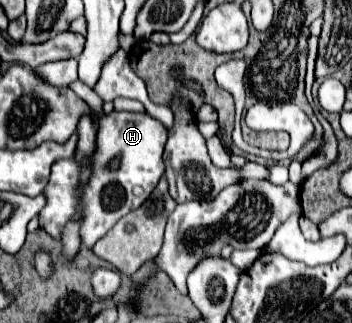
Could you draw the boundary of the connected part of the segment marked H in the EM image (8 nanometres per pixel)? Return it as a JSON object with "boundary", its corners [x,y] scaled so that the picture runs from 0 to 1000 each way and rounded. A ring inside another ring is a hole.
{"boundary":[[[213,248],[202,272],[259,328],[259,347],[281,365],[276,464],[264,483],[264,539],[259,539],[259,563],[236,582],[236,607],[230,607],[230,625],[236,625],[230,755],[259,768],[281,737],[293,737],[327,700],[338,675],[349,675],[372,650],[389,650],[446,576],[469,526],[457,477],[474,433],[474,402],[452,372],[429,365],[423,353],[338,347],[338,341],[298,353],[293,310],[281,303],[281,291],[224,248]],[[327,489],[338,489],[338,520],[315,526],[310,508]]]}

